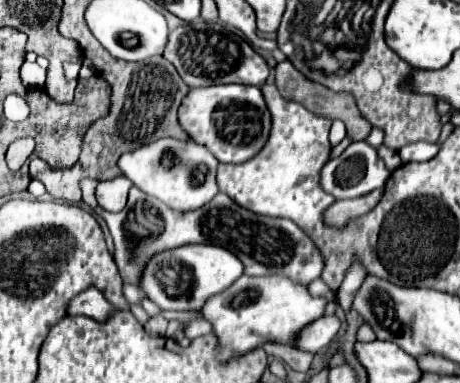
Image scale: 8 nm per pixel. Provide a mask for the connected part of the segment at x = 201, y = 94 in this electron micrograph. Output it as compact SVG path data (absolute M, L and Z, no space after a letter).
M237 85L189 89L179 107L179 123L191 141L205 145L221 163L249 161L263 149L271 131L271 115L263 101L261 89Z

